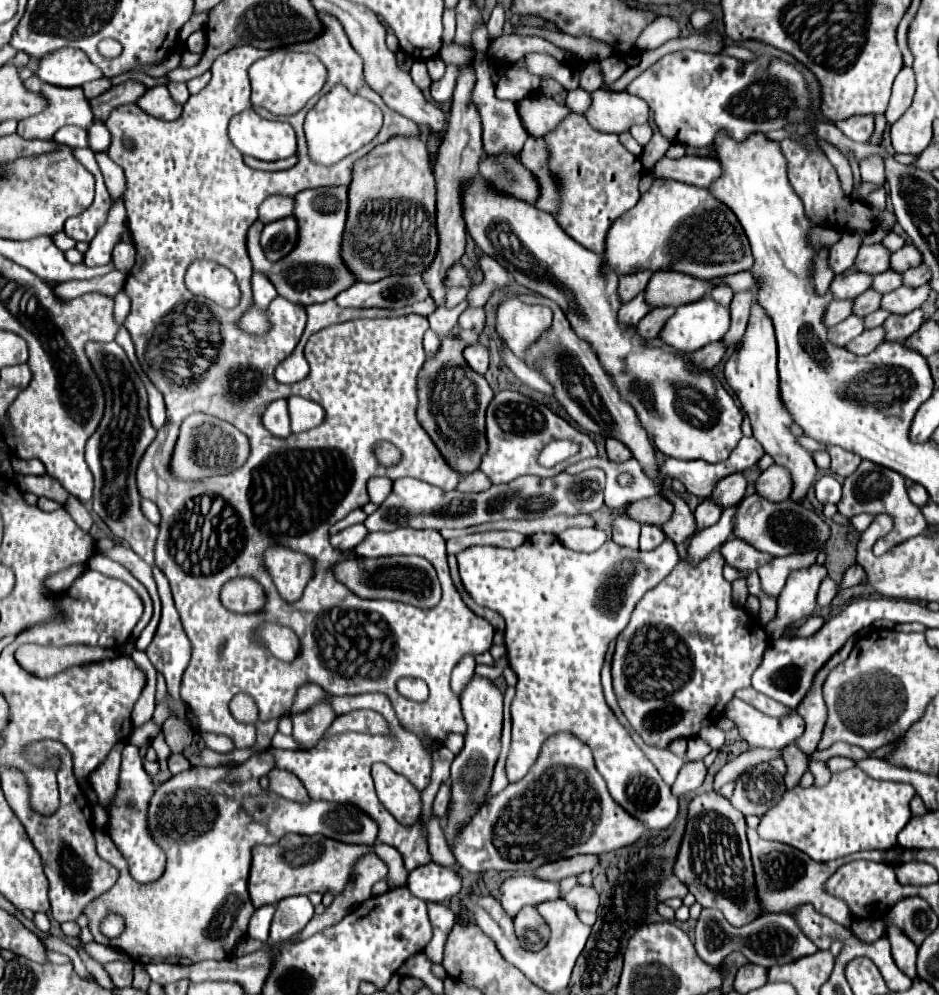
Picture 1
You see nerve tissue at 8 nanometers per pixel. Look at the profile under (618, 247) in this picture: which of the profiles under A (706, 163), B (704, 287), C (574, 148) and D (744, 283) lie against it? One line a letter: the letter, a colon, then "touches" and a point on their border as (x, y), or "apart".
A: touches (683, 182)
B: touches (684, 272)
C: touches (615, 221)
D: touches (730, 274)

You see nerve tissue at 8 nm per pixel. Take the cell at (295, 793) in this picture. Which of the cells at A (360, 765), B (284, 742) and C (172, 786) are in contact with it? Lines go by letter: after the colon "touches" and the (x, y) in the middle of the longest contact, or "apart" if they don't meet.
A: touches (297, 778)
B: apart
C: touches (286, 798)

